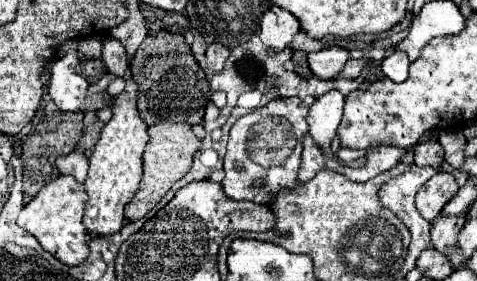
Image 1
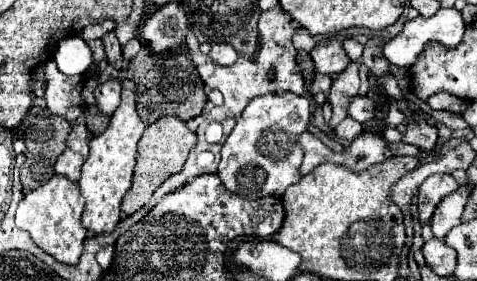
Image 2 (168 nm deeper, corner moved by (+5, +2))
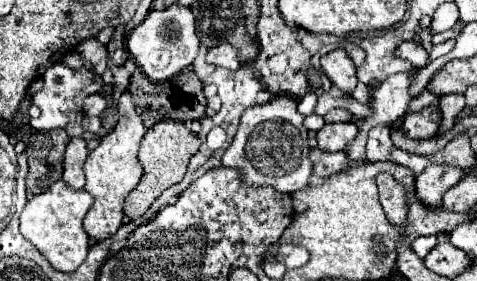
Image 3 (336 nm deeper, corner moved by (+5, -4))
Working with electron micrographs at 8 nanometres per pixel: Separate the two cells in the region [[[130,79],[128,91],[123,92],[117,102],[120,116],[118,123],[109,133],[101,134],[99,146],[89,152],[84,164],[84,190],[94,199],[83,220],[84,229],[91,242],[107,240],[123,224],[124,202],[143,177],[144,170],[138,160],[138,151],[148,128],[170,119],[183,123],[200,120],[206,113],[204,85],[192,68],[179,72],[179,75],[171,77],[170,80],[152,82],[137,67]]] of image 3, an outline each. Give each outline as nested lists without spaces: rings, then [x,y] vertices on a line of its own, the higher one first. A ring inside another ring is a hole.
[[[137,67],[130,79],[128,91],[131,94],[137,114],[139,114],[147,128],[152,128],[155,123],[164,120],[171,119],[184,123],[188,120],[200,120],[205,117],[206,98],[203,94],[204,85],[192,68],[179,72],[179,75],[171,77],[170,80],[152,82]]]
[[[129,91],[121,94],[118,102],[119,121],[109,133],[101,134],[101,142],[95,150],[89,152],[84,174],[86,184],[84,190],[93,196],[93,205],[87,212],[83,224],[91,242],[107,240],[113,236],[123,224],[124,202],[143,177],[143,166],[138,160],[138,151],[143,135],[148,128],[143,124],[135,110]]]

